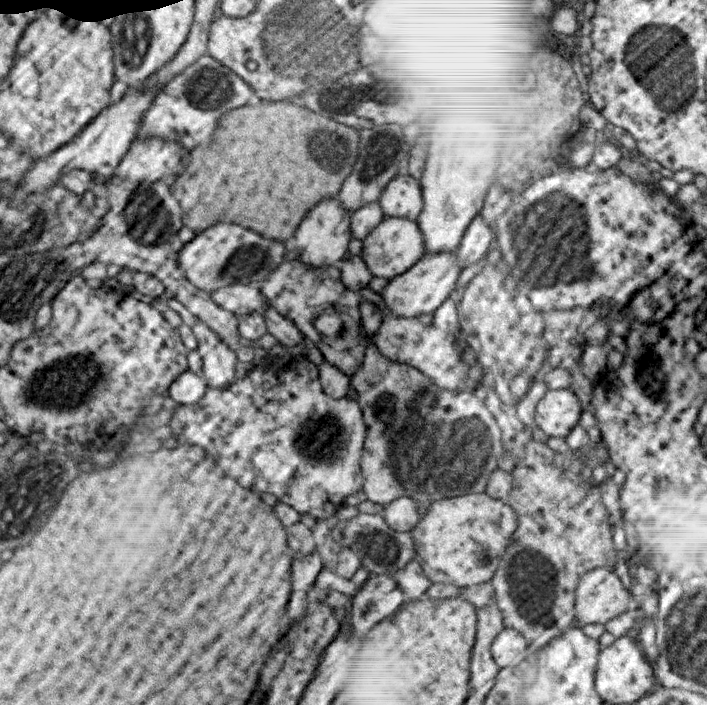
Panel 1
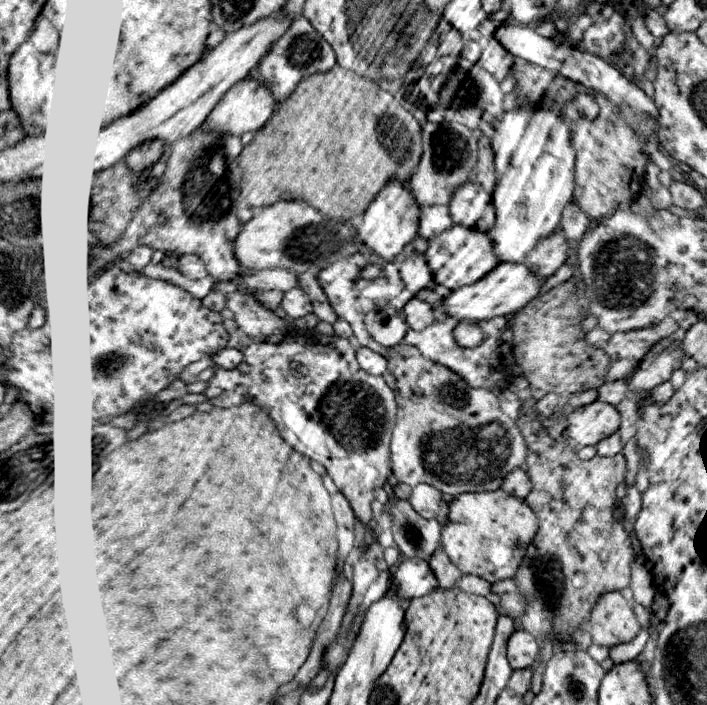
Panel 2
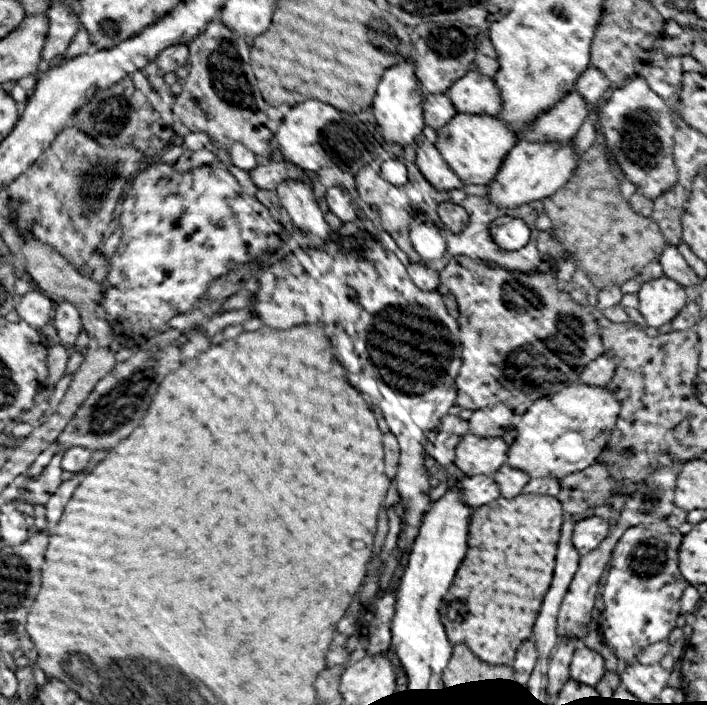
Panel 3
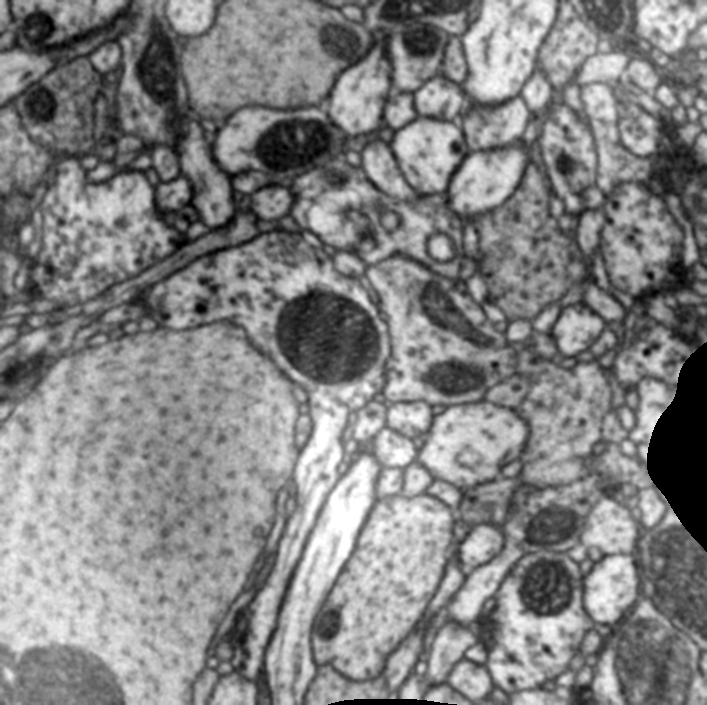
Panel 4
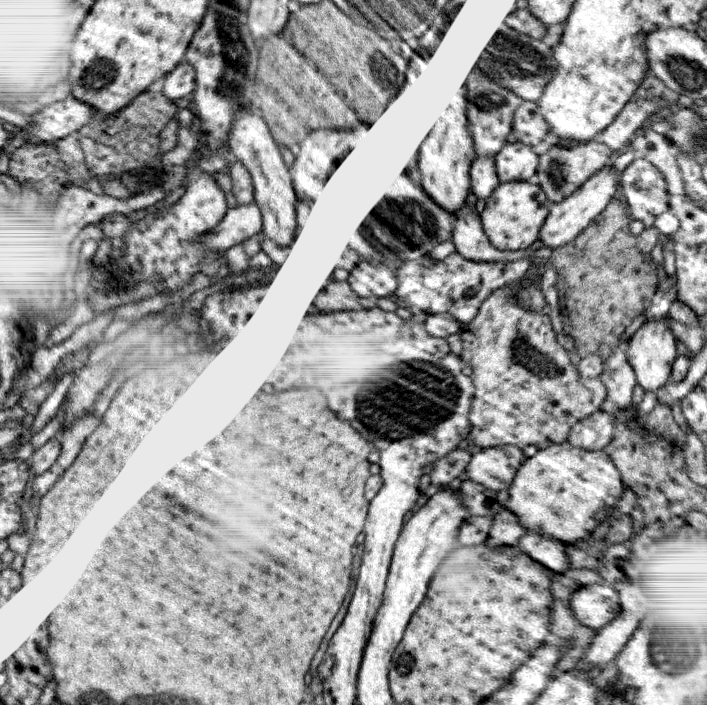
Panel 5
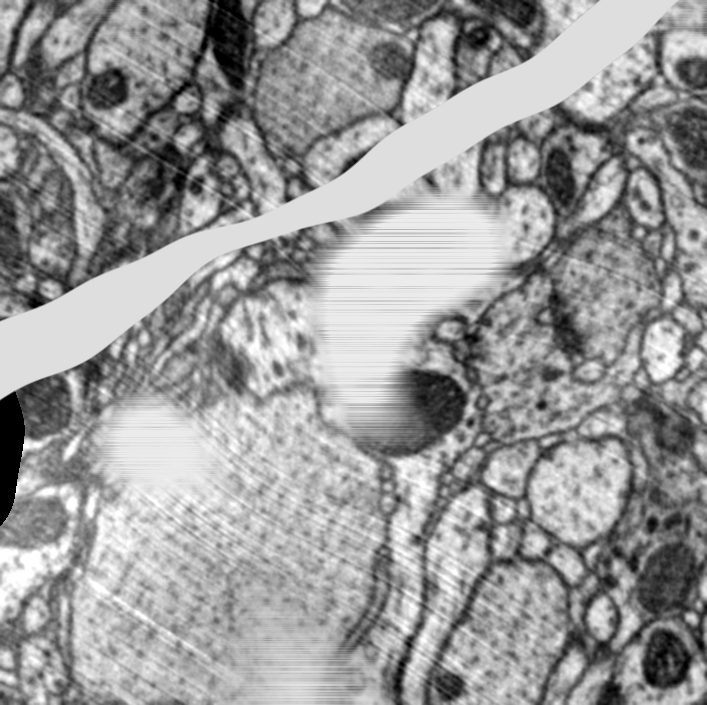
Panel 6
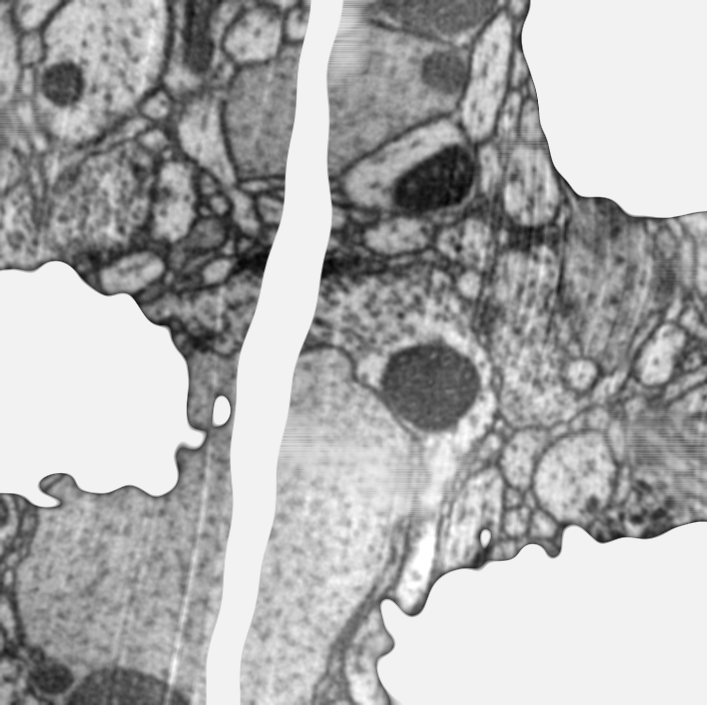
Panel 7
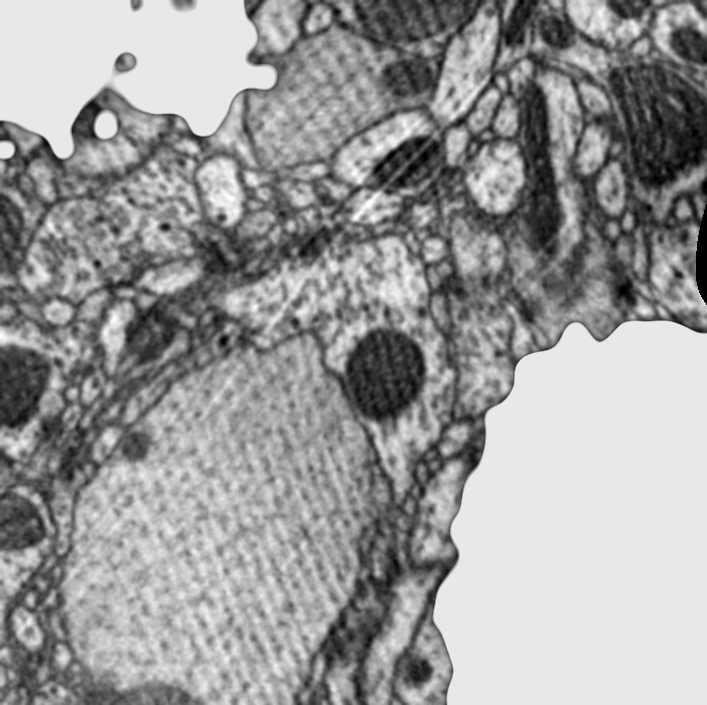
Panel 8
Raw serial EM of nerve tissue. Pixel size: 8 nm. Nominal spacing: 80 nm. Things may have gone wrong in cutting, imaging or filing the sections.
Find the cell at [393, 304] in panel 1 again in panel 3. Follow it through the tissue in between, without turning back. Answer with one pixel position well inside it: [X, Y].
[536, 170]

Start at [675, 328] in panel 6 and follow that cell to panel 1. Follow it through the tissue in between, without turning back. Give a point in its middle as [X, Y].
[556, 412]

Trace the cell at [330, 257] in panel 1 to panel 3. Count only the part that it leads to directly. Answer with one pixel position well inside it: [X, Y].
[399, 109]

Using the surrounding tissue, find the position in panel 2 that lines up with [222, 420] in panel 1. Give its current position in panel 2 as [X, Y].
[265, 383]

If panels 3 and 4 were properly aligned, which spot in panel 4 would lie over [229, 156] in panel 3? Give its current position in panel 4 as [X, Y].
[149, 167]

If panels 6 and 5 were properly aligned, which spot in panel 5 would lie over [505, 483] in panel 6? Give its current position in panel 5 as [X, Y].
[493, 480]

